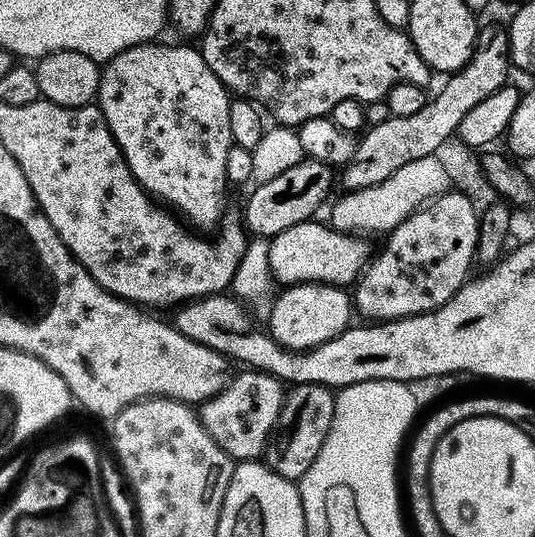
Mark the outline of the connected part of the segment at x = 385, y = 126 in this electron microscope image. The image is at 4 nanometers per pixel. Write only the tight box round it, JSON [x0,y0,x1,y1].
[340,26,511,191]

